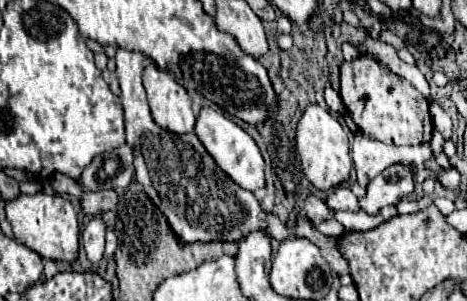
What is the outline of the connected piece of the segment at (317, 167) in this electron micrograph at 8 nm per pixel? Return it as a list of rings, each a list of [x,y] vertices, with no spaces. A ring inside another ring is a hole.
[[[312,104],[306,108],[304,116],[298,122],[296,130],[296,150],[300,154],[302,170],[306,178],[318,188],[318,190],[328,190],[344,180],[348,180],[350,170],[352,170],[352,156],[348,148],[348,136],[342,130],[340,122],[334,120],[326,110],[322,110],[318,104]]]

